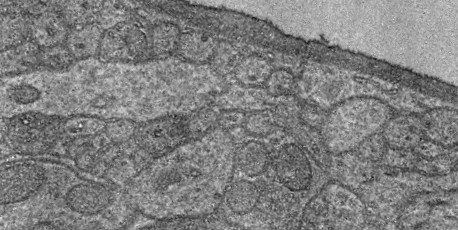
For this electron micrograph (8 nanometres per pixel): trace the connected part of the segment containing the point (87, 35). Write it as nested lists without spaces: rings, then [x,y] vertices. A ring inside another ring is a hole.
[[[88,23],[77,28],[69,28],[64,46],[73,59],[94,57],[98,54],[98,48],[103,31],[94,23]]]

